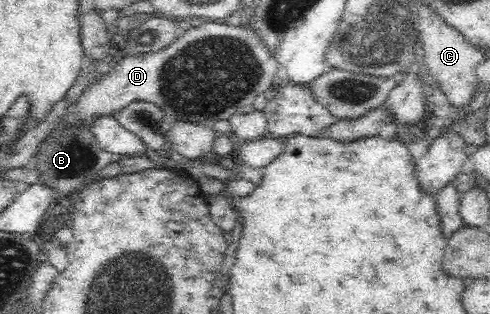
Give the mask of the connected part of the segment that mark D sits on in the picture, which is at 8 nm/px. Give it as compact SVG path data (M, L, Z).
M225 20L202 22L199 26L192 25L189 30L179 32L166 47L157 52L127 57L120 54L111 72L101 77L97 84L85 88L79 101L68 108L67 115L71 121L87 119L91 123L97 113L112 114L133 99L143 99L157 103L171 118L213 124L215 120L225 120L233 114L245 114L253 110L253 100L274 85L279 68L280 60L273 55L273 50L252 23L242 26L231 25Z

